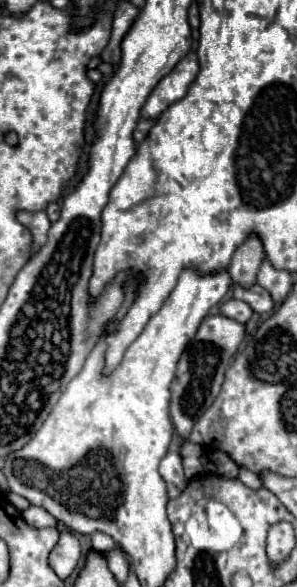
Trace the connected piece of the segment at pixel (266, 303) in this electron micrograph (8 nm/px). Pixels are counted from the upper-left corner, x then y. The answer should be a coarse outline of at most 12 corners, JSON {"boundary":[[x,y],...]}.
{"boundary":[[260,285],[240,289],[234,297],[246,299],[256,313],[268,313],[276,305],[272,295]]}

